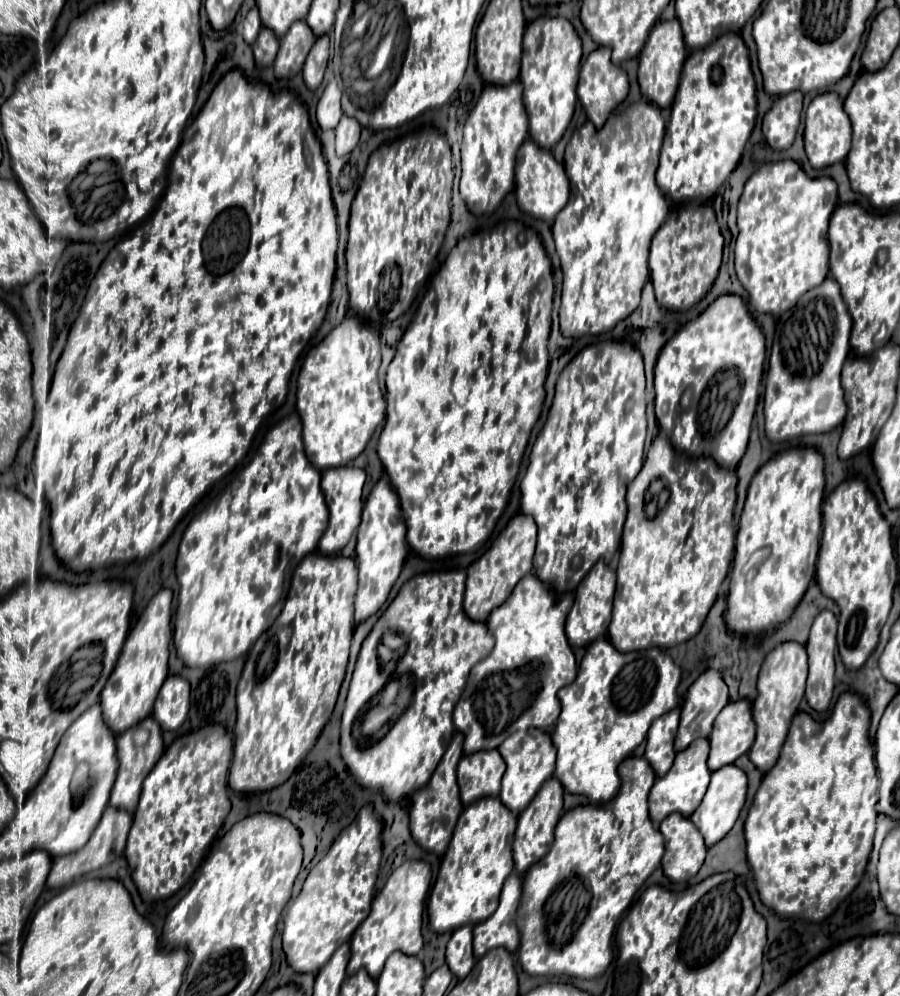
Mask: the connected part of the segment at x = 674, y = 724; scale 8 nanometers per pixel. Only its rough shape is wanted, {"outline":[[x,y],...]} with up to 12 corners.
{"outline":[[680,710],[656,718],[646,760],[664,776],[674,764]]}

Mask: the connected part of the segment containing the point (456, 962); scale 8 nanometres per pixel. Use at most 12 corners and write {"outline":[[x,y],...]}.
{"outline":[[462,926],[446,946],[446,964],[464,980],[476,958],[472,926]]}

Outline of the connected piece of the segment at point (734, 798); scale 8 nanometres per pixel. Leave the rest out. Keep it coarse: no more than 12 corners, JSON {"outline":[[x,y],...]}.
{"outline":[[738,766],[712,772],[690,816],[706,840],[720,842],[746,802],[746,774]]}

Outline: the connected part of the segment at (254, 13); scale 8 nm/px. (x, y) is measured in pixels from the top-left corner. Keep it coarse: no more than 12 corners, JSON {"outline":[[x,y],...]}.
{"outline":[[252,8],[244,20],[244,40],[254,44],[262,24],[258,8]]}

